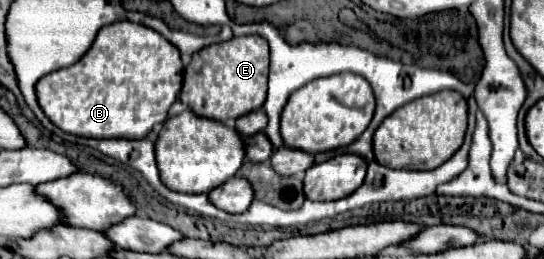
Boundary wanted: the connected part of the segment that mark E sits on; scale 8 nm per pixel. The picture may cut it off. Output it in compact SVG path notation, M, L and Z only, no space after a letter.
M260 35L232 37L230 41L204 47L192 57L190 65L186 65L180 101L190 105L196 115L228 123L228 119L238 119L264 105L268 91L268 67L270 47Z

